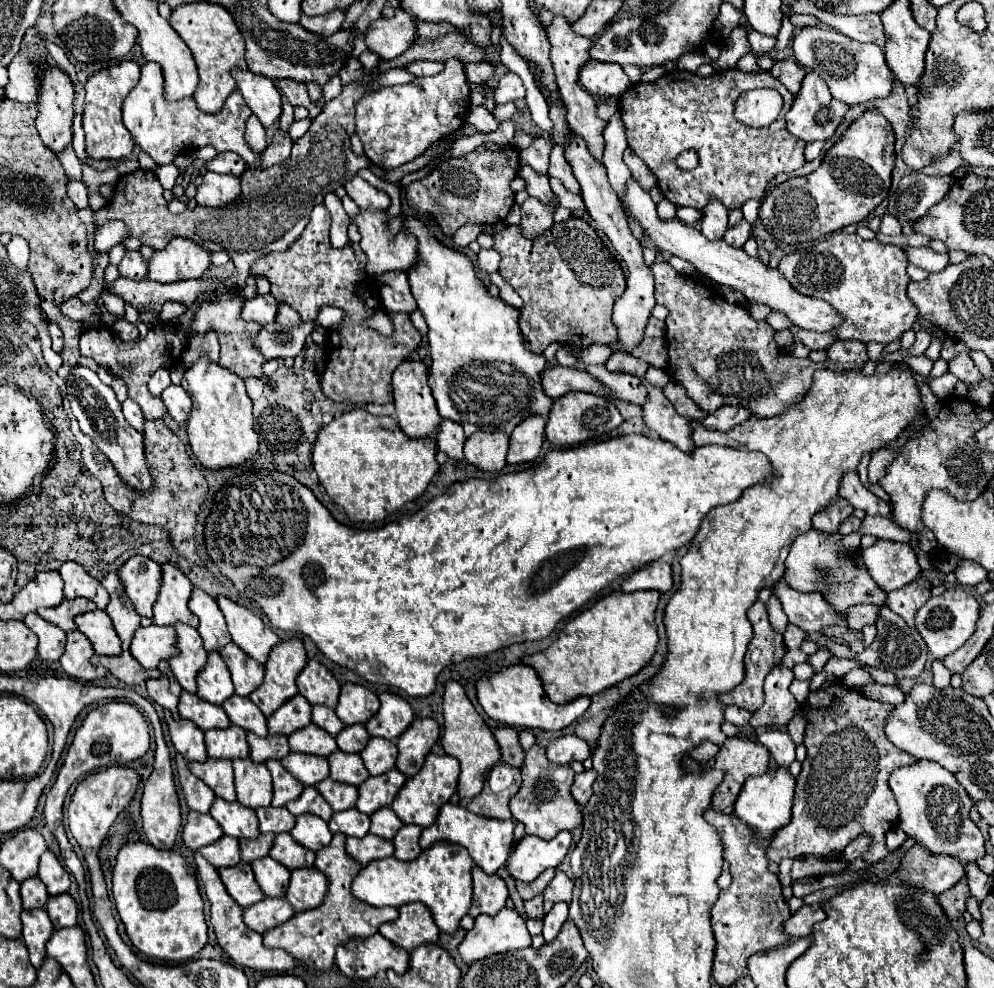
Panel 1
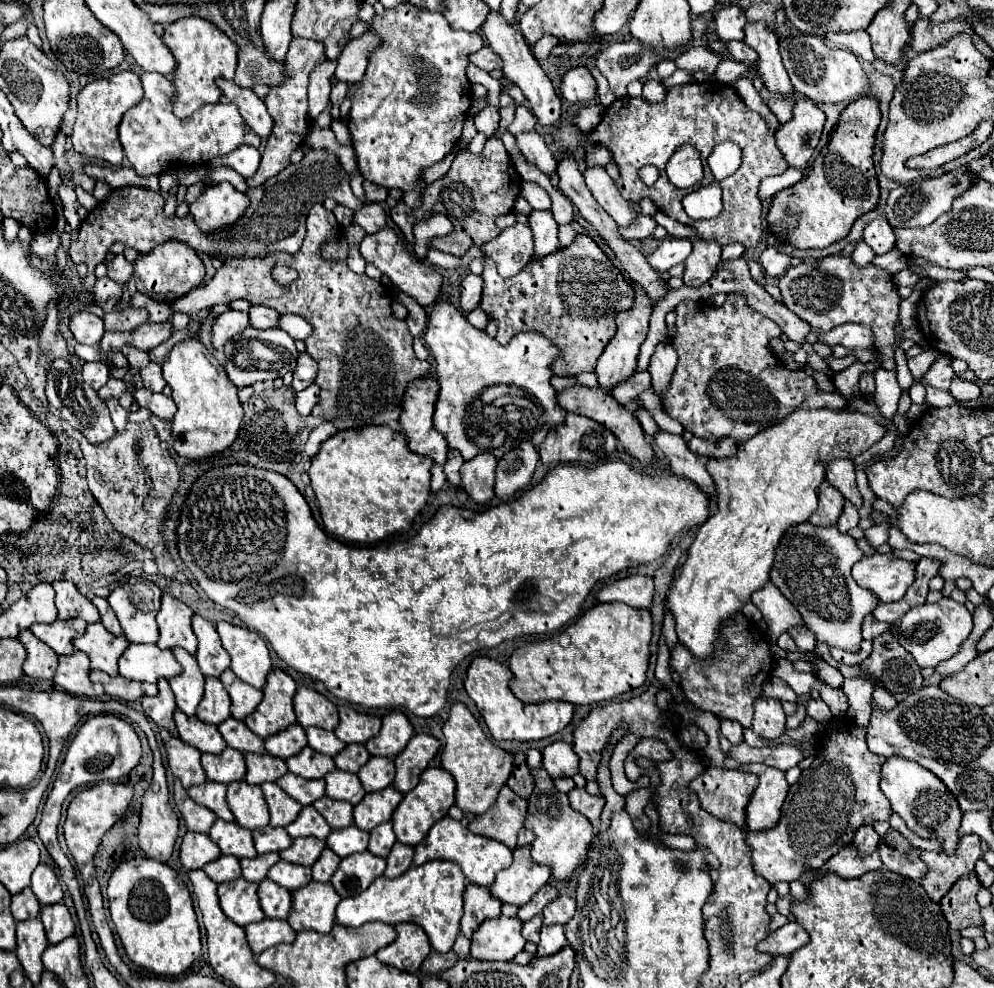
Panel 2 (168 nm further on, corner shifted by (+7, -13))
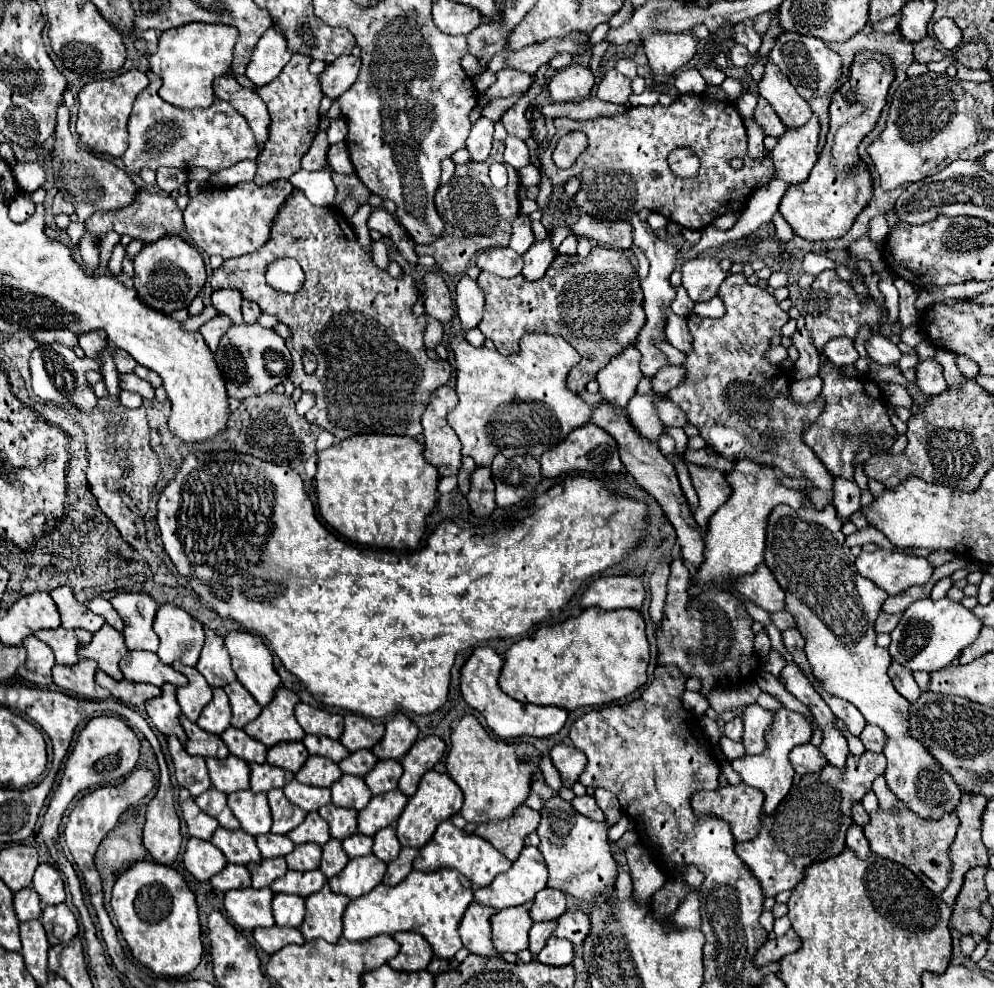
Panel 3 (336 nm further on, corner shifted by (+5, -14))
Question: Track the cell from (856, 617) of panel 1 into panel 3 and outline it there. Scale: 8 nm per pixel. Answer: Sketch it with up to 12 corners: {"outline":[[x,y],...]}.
{"outline":[[880,612],[874,630],[890,634],[896,628],[900,616]]}

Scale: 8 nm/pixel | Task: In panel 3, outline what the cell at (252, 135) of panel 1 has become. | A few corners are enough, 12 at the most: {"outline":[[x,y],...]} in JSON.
{"outline":[[242,160],[208,184],[234,186],[250,182],[256,174],[256,160]]}

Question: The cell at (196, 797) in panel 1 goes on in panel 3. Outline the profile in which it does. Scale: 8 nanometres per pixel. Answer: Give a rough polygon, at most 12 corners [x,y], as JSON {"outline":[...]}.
{"outline":[[186,788],[178,804],[188,834],[210,840],[218,822],[196,806]]}

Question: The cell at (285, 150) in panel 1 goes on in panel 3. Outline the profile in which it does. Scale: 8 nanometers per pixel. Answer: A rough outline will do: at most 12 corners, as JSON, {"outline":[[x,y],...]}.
{"outline":[[294,54],[258,88],[270,138],[254,182],[300,170],[320,126],[322,88]]}

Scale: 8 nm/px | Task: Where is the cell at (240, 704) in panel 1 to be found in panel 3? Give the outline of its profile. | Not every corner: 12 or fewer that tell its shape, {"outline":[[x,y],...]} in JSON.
{"outline":[[242,728],[222,734],[230,754],[246,762],[266,762],[266,746]]}

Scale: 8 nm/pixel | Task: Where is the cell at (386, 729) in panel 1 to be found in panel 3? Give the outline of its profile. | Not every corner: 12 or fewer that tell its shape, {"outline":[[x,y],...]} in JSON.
{"outline":[[402,712],[386,722],[372,748],[400,760],[418,738],[418,726]]}

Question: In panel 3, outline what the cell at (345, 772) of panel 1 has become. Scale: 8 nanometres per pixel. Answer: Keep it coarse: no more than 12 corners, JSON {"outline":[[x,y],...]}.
{"outline":[[344,774],[330,786],[332,802],[362,810],[372,798],[366,782]]}

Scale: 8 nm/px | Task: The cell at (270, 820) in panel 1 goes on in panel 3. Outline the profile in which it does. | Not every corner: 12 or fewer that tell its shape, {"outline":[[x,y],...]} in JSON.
{"outline":[[284,834],[256,836],[262,858],[286,856],[294,850]]}

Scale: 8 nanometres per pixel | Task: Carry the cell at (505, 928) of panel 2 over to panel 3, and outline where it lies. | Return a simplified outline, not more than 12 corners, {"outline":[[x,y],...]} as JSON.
{"outline":[[524,906],[490,918],[498,952],[528,948],[532,920]]}

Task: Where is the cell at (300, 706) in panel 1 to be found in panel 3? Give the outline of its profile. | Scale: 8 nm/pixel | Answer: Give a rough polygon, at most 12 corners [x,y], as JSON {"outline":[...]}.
{"outline":[[282,742],[268,750],[268,762],[298,772],[308,750],[302,742]]}

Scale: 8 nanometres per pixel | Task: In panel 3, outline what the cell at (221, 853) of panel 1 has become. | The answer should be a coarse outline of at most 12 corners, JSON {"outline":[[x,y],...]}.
{"outline":[[226,864],[210,878],[220,892],[250,886],[250,872],[242,864]]}

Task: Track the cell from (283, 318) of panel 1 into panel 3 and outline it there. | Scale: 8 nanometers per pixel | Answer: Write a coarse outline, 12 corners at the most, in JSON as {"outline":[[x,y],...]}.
{"outline":[[242,302],[246,324],[256,324],[262,310],[258,304]]}

